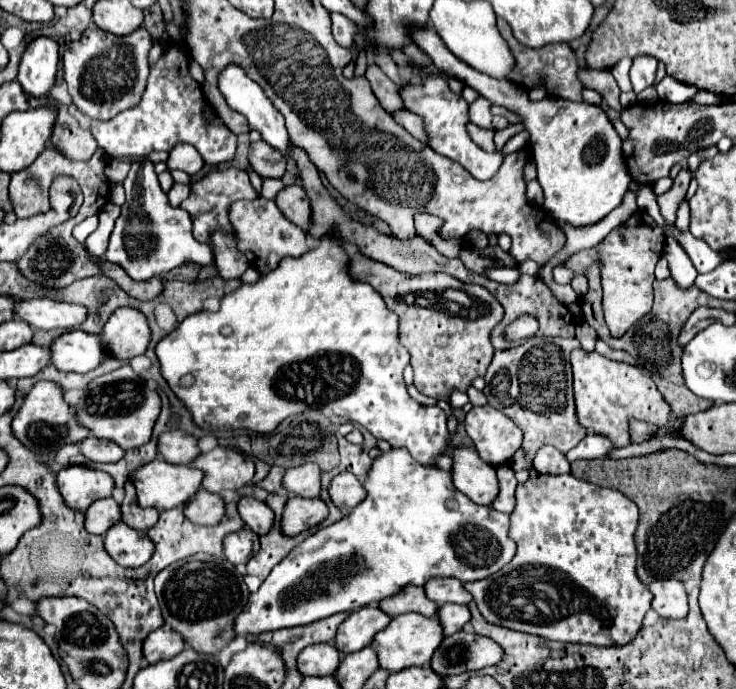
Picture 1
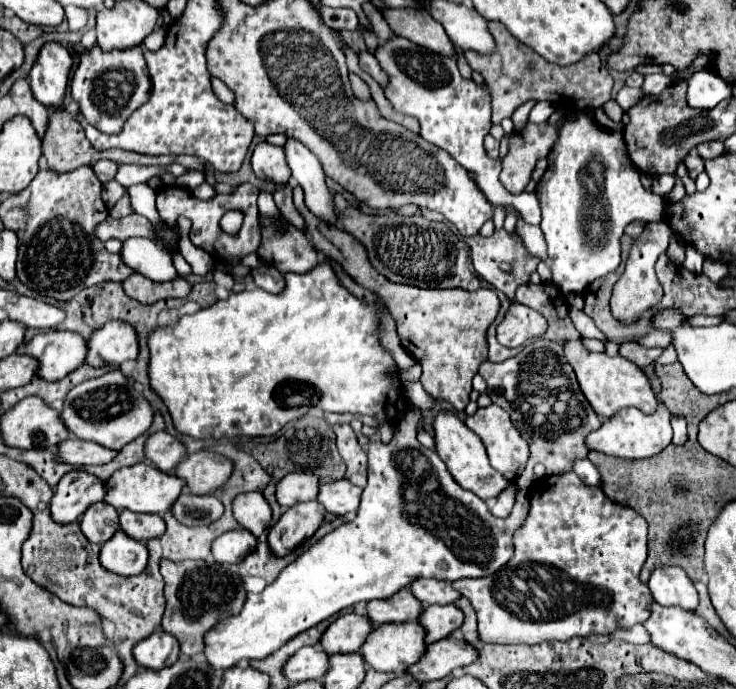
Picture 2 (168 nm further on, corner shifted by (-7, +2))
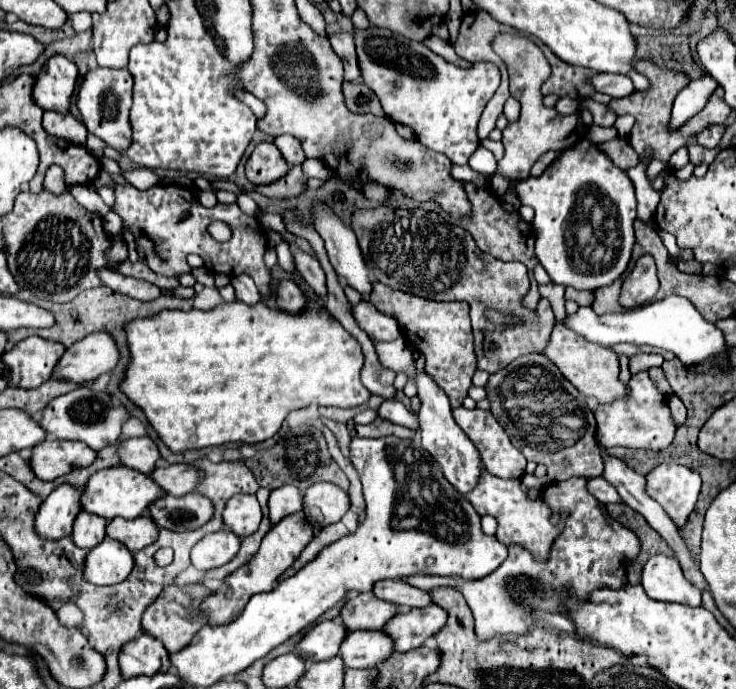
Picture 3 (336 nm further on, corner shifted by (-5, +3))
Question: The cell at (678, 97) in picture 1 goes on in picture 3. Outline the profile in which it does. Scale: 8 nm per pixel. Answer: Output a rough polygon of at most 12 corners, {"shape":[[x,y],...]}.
{"shape":[[702,74],[676,96],[672,128],[698,114],[718,88]]}

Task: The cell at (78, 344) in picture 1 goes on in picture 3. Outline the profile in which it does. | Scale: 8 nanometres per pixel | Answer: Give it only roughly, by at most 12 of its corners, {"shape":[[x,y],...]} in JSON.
{"shape":[[28,336],[4,352],[10,386],[52,378],[66,346]]}

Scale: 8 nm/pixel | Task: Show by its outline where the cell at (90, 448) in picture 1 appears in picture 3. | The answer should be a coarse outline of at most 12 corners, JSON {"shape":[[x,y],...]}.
{"shape":[[44,440],[30,466],[42,480],[86,468],[98,452],[84,442]]}

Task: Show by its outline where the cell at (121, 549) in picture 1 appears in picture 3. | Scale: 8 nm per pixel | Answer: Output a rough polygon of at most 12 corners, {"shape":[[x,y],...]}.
{"shape":[[106,538],[86,556],[92,584],[122,582],[134,568],[134,554]]}

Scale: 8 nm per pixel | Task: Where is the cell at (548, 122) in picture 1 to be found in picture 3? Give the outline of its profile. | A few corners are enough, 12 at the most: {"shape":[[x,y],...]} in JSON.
{"shape":[[580,140],[514,190],[554,284],[626,270],[634,184]]}

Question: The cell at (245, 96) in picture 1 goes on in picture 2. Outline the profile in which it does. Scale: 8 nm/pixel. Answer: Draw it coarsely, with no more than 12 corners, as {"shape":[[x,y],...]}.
{"shape":[[296,139],[284,153],[306,207],[336,225],[332,193],[318,157]]}

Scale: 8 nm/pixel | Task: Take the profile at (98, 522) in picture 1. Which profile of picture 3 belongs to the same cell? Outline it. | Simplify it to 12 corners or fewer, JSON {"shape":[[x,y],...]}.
{"shape":[[80,512],[72,540],[92,550],[106,538],[106,518]]}

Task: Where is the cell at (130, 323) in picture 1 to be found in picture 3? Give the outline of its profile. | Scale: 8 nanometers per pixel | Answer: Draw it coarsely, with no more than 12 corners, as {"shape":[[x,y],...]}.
{"shape":[[94,332],[72,344],[56,378],[92,382],[120,360],[114,338]]}

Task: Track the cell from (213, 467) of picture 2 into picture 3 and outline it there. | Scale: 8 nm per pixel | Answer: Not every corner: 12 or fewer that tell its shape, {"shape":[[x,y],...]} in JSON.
{"shape":[[164,464],[152,476],[172,496],[200,484],[192,464]]}

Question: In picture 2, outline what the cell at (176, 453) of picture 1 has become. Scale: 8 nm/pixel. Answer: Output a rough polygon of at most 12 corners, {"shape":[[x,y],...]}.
{"shape":[[166,431],[146,439],[144,455],[170,473],[186,447]]}

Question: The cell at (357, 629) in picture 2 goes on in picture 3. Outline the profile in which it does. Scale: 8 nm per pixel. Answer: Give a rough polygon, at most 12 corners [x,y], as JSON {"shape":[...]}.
{"shape":[[340,620],[316,624],[294,652],[320,662],[348,636]]}

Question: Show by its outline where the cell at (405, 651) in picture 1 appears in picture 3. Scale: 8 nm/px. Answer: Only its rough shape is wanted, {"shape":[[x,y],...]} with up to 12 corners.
{"shape":[[360,630],[340,646],[346,668],[376,668],[394,654],[384,630]]}

